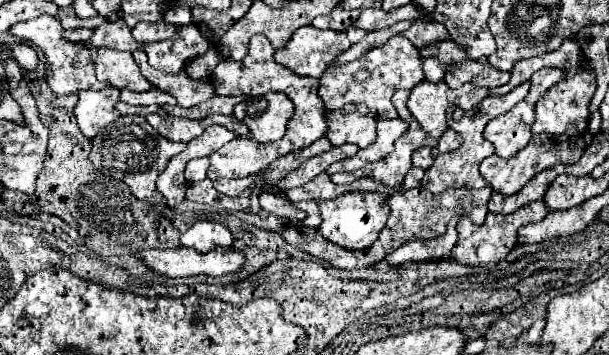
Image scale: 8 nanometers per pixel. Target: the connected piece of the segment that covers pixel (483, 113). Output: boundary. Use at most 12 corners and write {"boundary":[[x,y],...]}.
{"boundary":[[530,82],[504,96],[484,98],[452,128],[464,138],[436,156],[422,188],[482,188],[478,172],[494,146],[482,130],[528,94]]}

